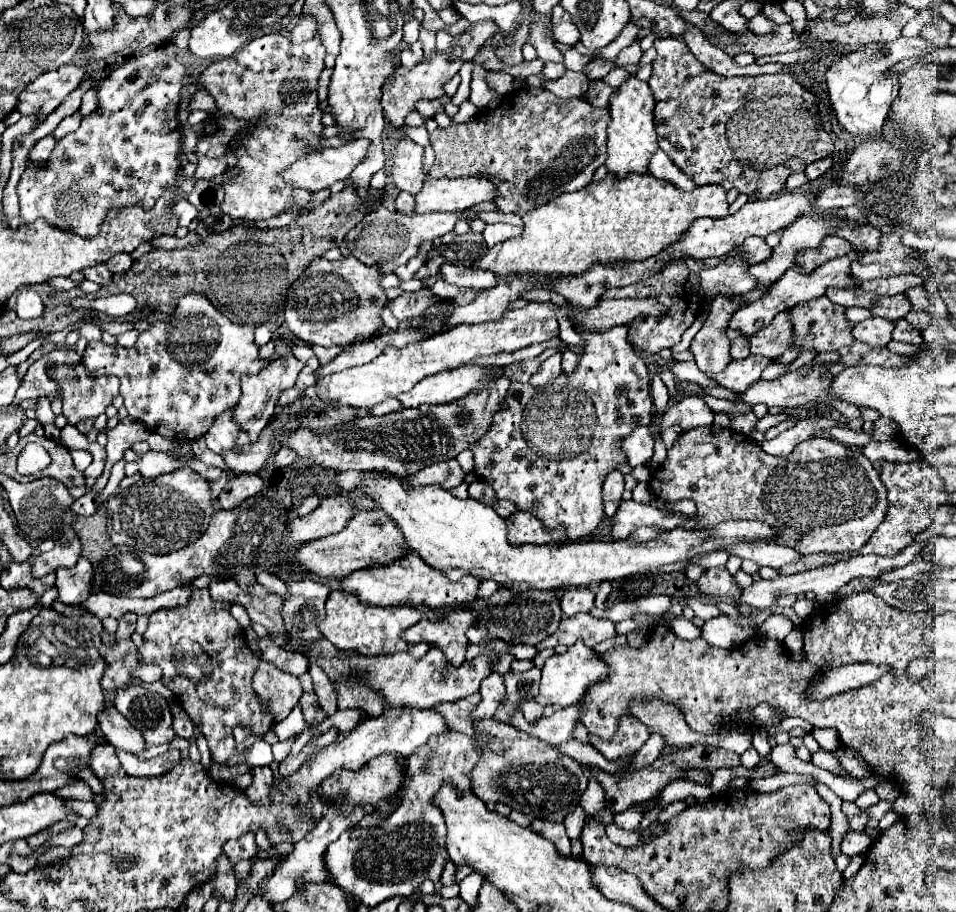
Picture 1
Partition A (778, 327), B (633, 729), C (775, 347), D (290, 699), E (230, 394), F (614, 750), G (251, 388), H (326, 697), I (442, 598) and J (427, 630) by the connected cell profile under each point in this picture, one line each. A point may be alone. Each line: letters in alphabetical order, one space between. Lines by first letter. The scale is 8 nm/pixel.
A C
B F
D
E
G
H
I
J

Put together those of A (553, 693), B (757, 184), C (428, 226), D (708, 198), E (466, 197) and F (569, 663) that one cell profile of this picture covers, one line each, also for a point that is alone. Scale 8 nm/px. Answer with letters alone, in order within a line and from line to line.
A F
B
C
D
E

